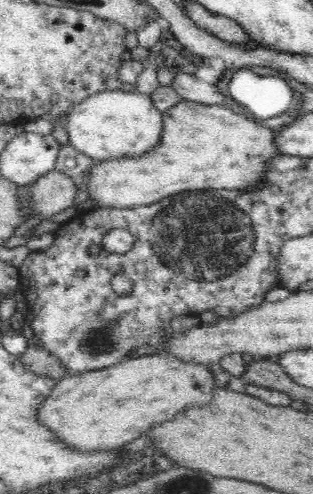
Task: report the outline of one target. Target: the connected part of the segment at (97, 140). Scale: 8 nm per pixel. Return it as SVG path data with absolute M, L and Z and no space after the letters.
M103 90L69 110L64 126L69 144L93 161L137 157L153 150L161 141L161 114L149 95L137 91Z

